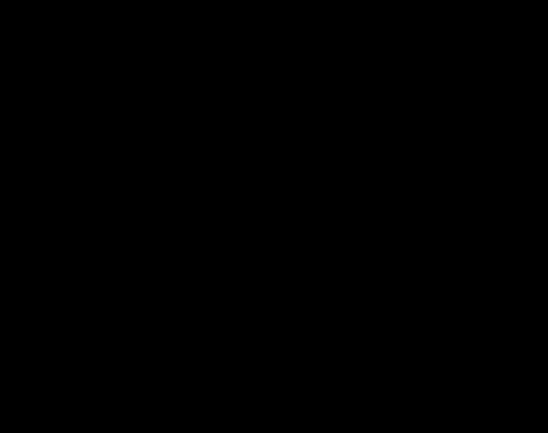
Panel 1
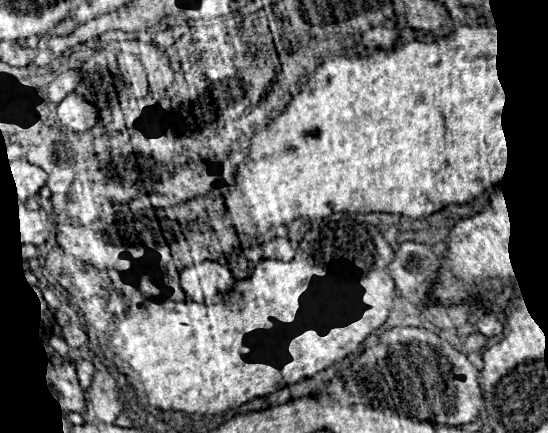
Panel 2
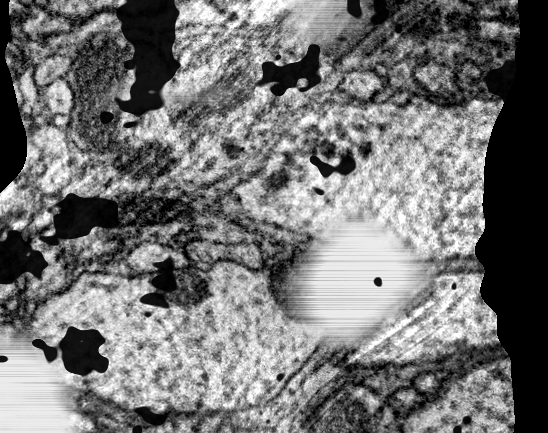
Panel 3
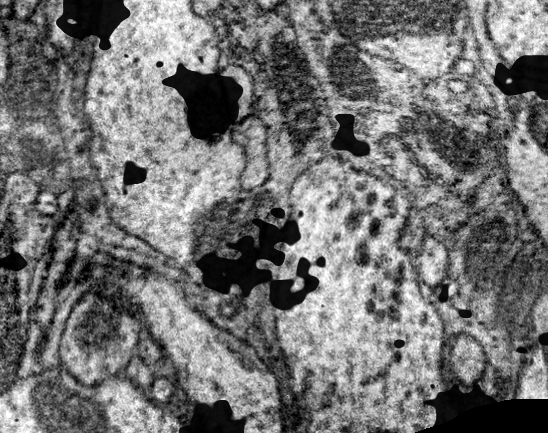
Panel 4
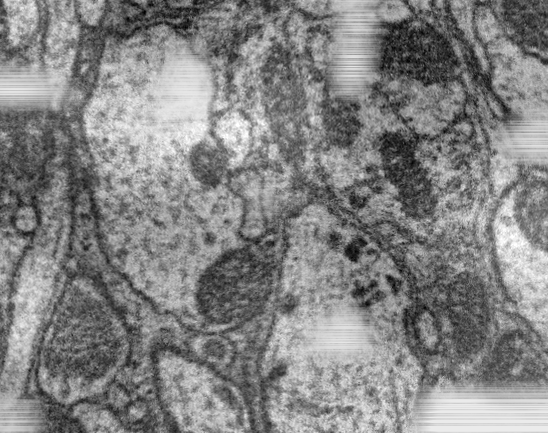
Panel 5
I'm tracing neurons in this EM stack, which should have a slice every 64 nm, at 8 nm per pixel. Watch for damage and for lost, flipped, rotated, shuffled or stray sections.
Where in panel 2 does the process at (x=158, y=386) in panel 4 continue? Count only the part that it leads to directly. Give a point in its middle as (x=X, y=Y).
(x=489, y=325)

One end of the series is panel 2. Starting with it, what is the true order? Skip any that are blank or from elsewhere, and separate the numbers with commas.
2, 5, 3, 4

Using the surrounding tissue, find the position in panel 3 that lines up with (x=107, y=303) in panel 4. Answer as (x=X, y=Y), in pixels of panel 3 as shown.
(x=336, y=414)

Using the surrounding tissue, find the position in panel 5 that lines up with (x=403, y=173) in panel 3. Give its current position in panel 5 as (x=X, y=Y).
(x=345, y=366)

